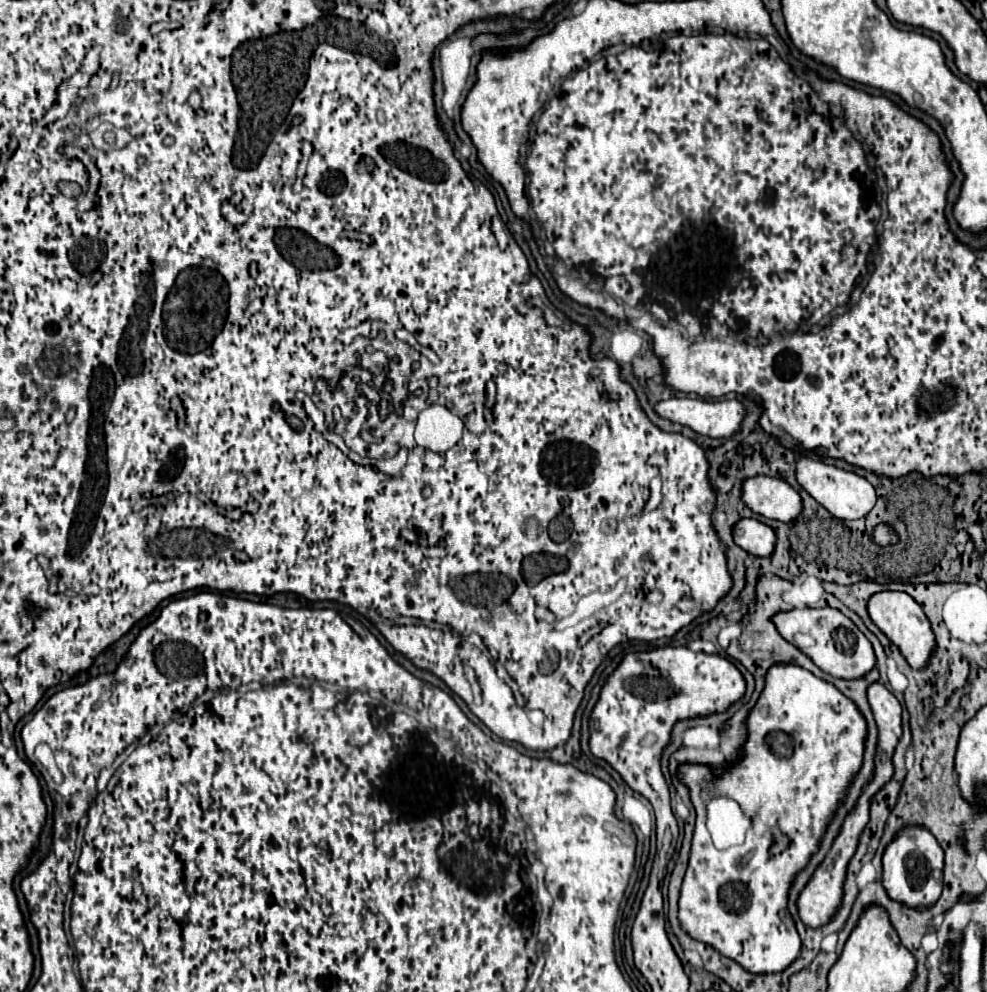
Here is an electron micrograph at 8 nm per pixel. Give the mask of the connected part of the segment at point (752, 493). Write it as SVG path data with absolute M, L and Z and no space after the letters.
M767 475L749 477L741 485L741 499L753 513L775 521L789 523L801 513L799 493L787 481Z

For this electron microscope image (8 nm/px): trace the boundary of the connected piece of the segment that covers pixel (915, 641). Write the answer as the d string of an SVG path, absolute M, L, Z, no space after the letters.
M879 591L869 597L867 611L871 621L901 649L903 657L909 661L913 669L921 669L927 663L929 655L935 649L935 637L933 637L929 619L925 617L921 605L913 601L913 597L909 597L903 591Z

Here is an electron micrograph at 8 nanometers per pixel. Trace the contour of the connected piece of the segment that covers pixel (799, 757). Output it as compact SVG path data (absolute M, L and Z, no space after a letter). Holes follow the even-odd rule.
M773 665L765 675L765 689L761 691L755 707L749 711L747 719L747 739L743 753L737 761L737 775L753 775L753 797L749 793L733 791L741 797L741 805L751 811L759 811L753 827L747 831L743 845L733 845L729 849L715 849L705 827L705 815L699 815L699 799L693 801L697 811L697 823L693 833L693 845L689 855L689 867L681 887L679 899L679 921L683 931L693 939L713 945L721 955L737 961L751 973L775 973L783 971L793 959L797 959L801 949L801 939L797 935L795 923L787 911L787 889L793 875L809 863L811 853L817 851L819 839L837 803L843 799L843 791L851 777L859 771L863 761L863 741L867 735L867 723L857 711L855 703L849 701L837 687L815 677L811 671L799 665ZM771 731L785 731L793 737L793 755L779 759L771 755L765 737Z

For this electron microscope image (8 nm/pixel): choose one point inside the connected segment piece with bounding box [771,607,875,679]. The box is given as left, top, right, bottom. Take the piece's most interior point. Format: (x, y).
(811, 630)

